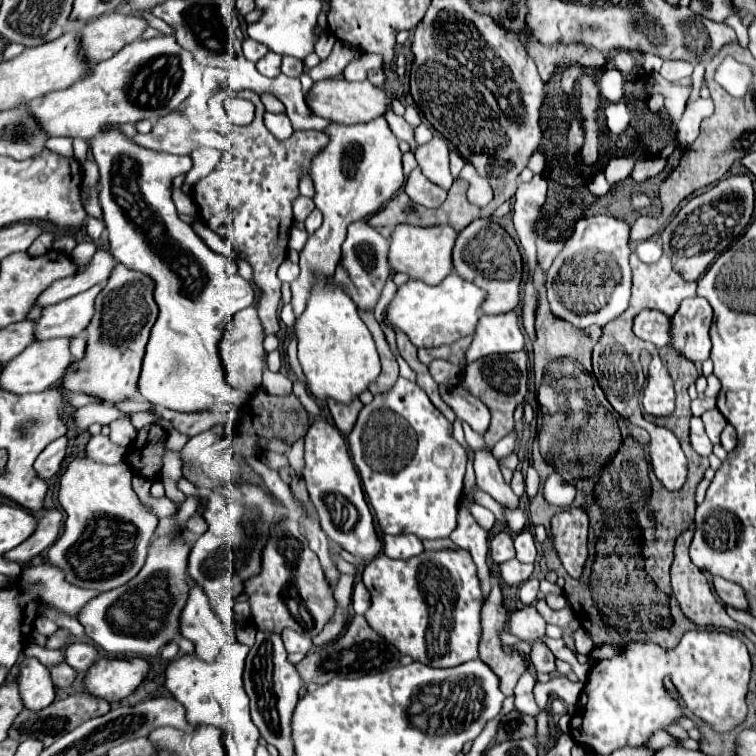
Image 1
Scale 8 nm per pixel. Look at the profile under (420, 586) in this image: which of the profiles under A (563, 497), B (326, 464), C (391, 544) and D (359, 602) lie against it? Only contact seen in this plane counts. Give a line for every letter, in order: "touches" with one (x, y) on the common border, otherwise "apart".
A: apart
B: touches (373, 557)
C: touches (402, 558)
D: touches (369, 596)

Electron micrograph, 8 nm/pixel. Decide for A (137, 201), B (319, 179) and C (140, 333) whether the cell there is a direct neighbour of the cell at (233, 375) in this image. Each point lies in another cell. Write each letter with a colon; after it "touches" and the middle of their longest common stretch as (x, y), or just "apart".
A: touches (221, 339)
B: apart
C: apart

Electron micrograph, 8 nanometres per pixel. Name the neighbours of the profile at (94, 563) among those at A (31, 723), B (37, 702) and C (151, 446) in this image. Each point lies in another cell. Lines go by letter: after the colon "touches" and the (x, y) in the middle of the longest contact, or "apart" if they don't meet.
A: apart
B: apart
C: touches (128, 466)

